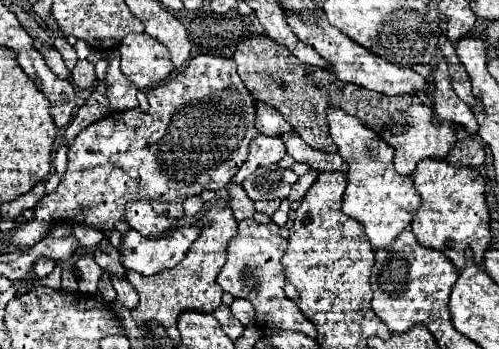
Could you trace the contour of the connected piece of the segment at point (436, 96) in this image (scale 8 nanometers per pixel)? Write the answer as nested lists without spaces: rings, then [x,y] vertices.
[[[441,59],[439,65],[435,65],[431,73],[431,81],[435,81],[435,91],[433,91],[433,107],[435,115],[439,119],[449,119],[463,129],[467,129],[471,135],[477,135],[477,119],[473,111],[455,95],[451,87],[451,77],[447,73],[447,61]]]

